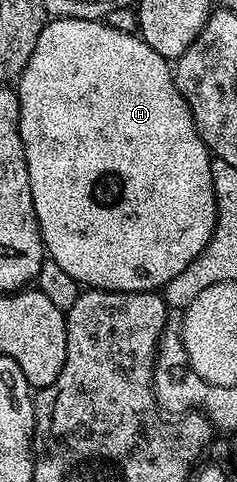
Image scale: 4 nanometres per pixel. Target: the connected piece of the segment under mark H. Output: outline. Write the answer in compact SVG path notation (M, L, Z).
M57 17L49 20L48 24L44 26L42 35L38 35L38 43L34 43L34 55L30 55L30 63L26 63L26 67L20 76L18 92L20 95L20 134L22 135L22 147L26 155L26 167L30 175L30 195L34 199L34 211L38 219L38 227L44 240L47 256L54 263L58 263L58 267L62 267L62 271L66 271L66 275L70 275L77 285L89 289L105 289L106 291L118 291L119 293L150 293L163 290L165 285L172 282L178 275L182 275L182 271L186 271L186 267L190 267L190 263L194 263L199 259L200 253L206 247L206 243L210 243L212 232L216 226L216 192L214 191L214 179L212 178L214 158L208 152L208 148L204 146L204 141L200 138L200 133L196 129L196 121L188 109L188 104L184 102L180 88L176 85L174 69L169 58L158 55L158 51L154 51L154 47L146 44L136 33L114 31L114 27L110 27L103 20L87 21L77 17Z

